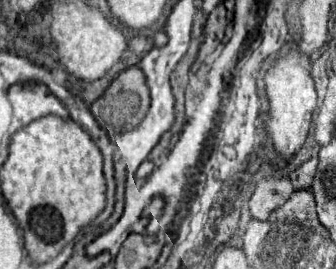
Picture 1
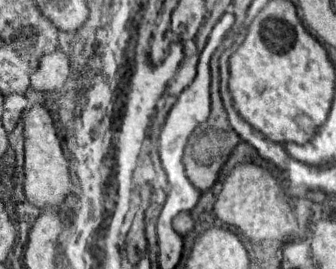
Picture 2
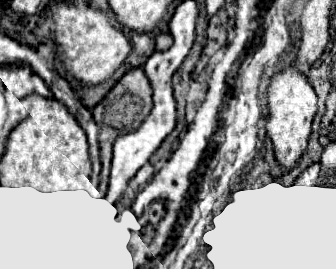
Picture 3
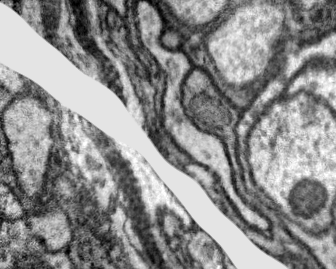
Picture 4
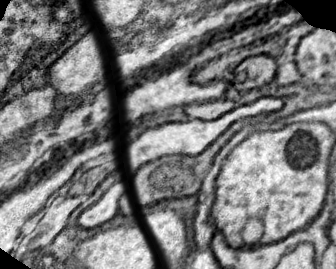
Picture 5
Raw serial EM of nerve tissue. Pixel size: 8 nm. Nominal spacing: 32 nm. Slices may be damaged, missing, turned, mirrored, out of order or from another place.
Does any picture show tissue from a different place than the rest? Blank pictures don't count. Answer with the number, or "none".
none

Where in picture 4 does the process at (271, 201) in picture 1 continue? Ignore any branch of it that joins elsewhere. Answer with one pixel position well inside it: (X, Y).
(48, 225)

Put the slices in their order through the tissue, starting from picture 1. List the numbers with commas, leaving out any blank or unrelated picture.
1, 3, 4, 2, 5

